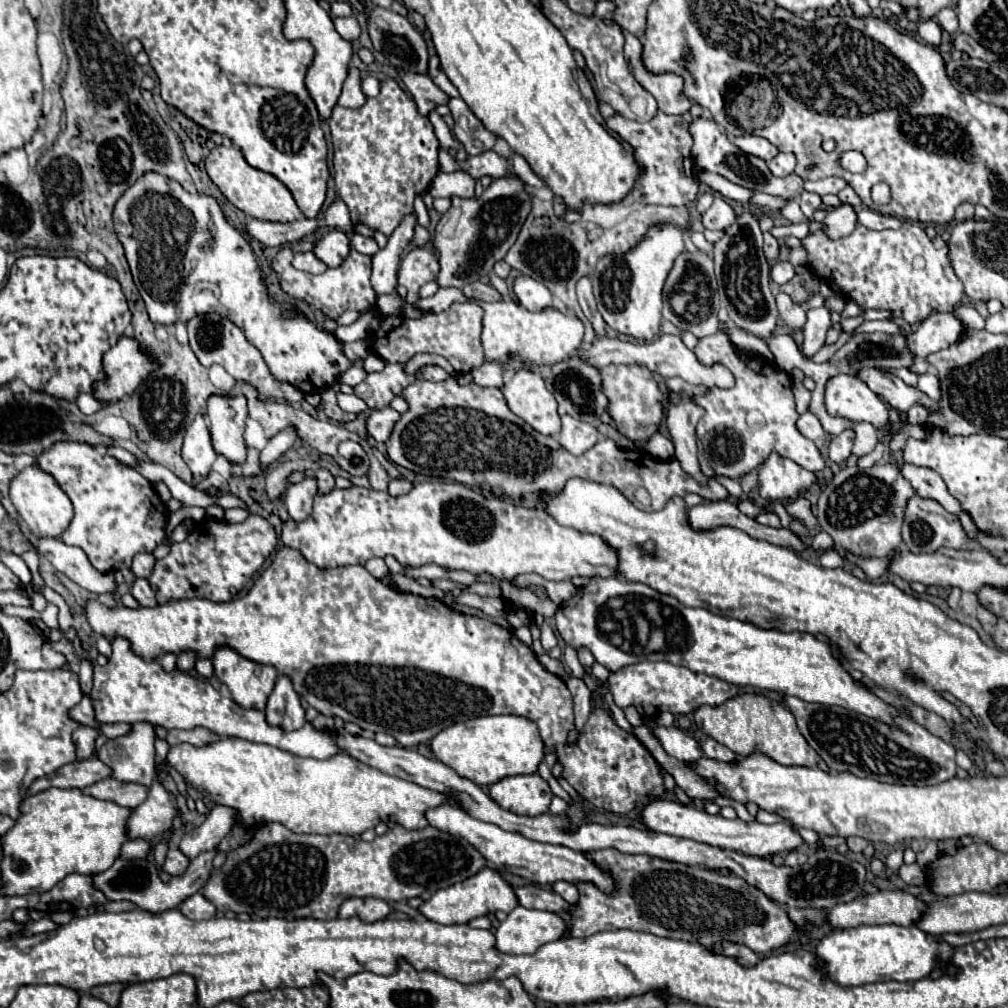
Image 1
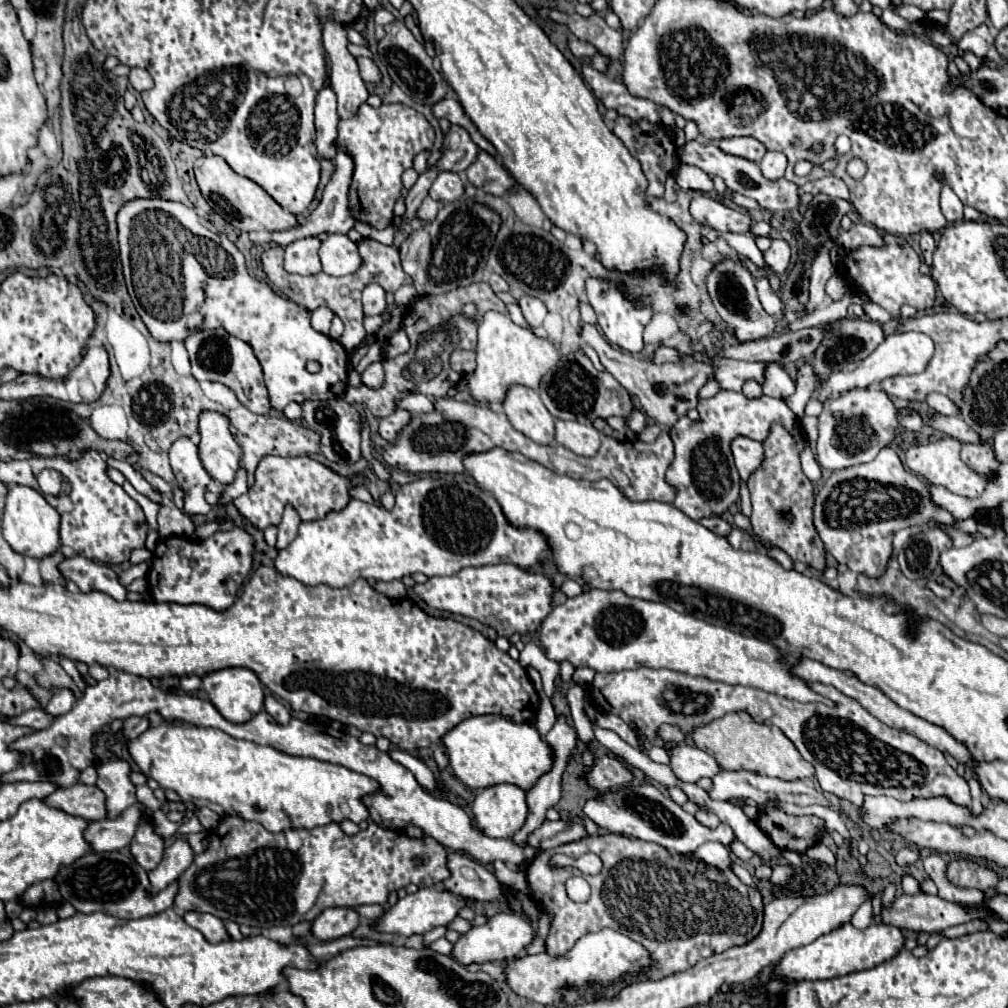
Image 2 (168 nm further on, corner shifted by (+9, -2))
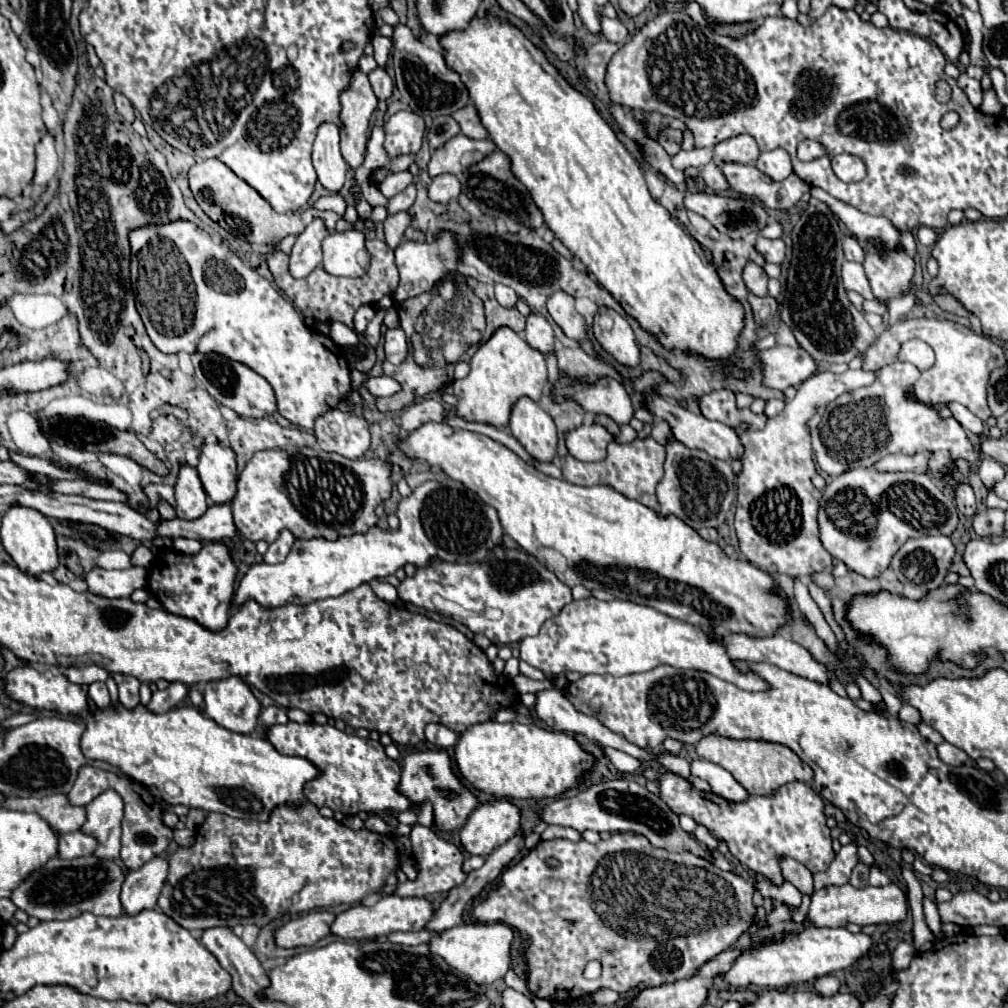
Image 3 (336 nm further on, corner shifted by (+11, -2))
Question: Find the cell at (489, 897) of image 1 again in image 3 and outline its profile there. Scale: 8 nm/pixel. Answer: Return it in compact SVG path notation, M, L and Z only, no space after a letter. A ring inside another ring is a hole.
M386 895L380 897L378 903L366 907L366 905L356 905L340 915L336 915L334 923L330 925L332 935L342 937L342 939L374 939L378 935L390 935L394 931L420 931L426 923L428 917L432 917L434 909L432 903L426 899L418 897L396 897L396 895Z

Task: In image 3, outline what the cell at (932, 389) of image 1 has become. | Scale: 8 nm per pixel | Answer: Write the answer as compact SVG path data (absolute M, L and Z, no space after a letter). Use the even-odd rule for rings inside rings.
M948 403L948 407L950 407L952 415L956 417L956 421L958 421L966 431L970 431L970 433L974 433L974 435L984 433L984 423L982 423L974 413L970 413L964 405L960 405L960 403Z

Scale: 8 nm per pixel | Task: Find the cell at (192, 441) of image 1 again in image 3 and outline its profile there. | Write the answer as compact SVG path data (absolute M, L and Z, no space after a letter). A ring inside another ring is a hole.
M182 465L176 483L176 517L178 519L198 519L208 509L208 497L200 483L196 469Z

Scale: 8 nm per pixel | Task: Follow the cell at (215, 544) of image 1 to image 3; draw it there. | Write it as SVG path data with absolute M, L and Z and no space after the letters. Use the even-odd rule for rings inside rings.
M222 543L204 545L202 551L196 555L162 549L156 553L148 569L148 591L162 603L168 613L188 617L206 627L208 631L222 631L228 625L234 579L236 565L230 559L230 551Z

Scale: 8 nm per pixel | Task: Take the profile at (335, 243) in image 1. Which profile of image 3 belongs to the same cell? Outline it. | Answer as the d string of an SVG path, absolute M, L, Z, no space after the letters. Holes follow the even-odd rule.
M358 229L330 233L322 241L324 269L336 277L362 277L366 269L360 265L358 253L364 249L364 243L366 237Z

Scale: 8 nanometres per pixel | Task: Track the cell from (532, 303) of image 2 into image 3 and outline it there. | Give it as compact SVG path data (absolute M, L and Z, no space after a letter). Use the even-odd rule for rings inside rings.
M532 313L532 315L526 319L526 335L524 335L524 339L526 339L526 343L528 343L532 349L540 351L540 353L546 355L546 357L548 357L550 353L554 353L554 349L556 349L554 331L552 331L550 323L548 323L542 315L538 315L538 313Z

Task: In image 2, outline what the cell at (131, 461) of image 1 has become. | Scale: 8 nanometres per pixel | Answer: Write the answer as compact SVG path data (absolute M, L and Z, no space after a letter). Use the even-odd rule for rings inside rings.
M108 459L108 467L112 467L112 469L118 469L132 485L134 485L134 489L138 491L138 493L144 493L146 497L150 497L152 501L158 501L158 503L162 503L162 495L160 493L156 493L154 489L152 489L152 485L130 465L130 463L126 463L126 461L116 461L116 459Z

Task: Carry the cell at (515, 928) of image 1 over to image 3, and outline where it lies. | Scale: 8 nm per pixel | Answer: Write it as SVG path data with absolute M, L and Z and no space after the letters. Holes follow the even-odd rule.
M496 921L496 923L470 923L470 925L458 925L448 931L438 933L430 939L428 949L432 955L442 957L450 967L458 969L466 977L470 977L478 985L488 985L506 975L510 969L510 945L514 941L514 931Z

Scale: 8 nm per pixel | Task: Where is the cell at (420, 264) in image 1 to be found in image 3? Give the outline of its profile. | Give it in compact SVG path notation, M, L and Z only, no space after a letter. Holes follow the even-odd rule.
M368 239L368 253L372 257L368 271L362 277L334 277L326 273L322 267L316 267L308 277L304 279L294 279L288 271L288 257L282 251L274 251L268 257L268 267L274 275L276 285L292 299L294 307L304 315L304 317L314 317L324 323L332 321L342 321L348 327L352 327L352 317L360 305L376 305L384 295L392 295L396 285L398 285L398 269L394 263L394 251L378 239Z

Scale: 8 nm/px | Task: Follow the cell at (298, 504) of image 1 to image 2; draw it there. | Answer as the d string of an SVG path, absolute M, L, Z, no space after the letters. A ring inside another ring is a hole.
M286 505L286 511L284 511L284 517L278 525L278 543L276 543L276 549L284 549L286 545L290 545L290 541L298 535L298 525L302 523L298 511L292 507L292 505Z

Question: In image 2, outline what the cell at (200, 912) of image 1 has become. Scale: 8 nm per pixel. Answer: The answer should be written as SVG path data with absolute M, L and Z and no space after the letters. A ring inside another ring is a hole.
M186 911L184 921L192 927L198 929L208 941L224 941L228 939L228 933L222 925L222 921L210 913L198 913L198 911Z

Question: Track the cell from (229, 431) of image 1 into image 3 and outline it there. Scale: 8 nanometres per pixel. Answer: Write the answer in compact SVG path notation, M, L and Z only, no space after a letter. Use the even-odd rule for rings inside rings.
M204 443L196 469L202 487L212 503L232 503L236 497L236 455L230 447Z

